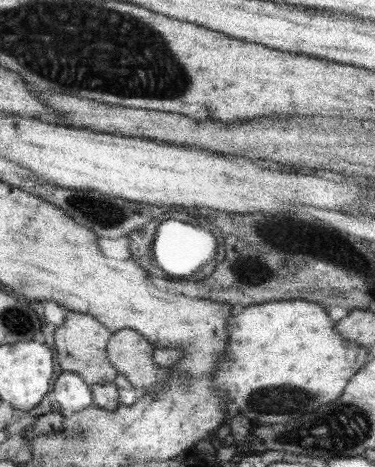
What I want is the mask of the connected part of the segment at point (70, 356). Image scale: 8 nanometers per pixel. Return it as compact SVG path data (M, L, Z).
M68 311L63 325L55 329L54 342L61 371L79 374L88 386L111 383L116 380L117 371L110 363L107 354L107 346L113 333L105 325L91 315Z

